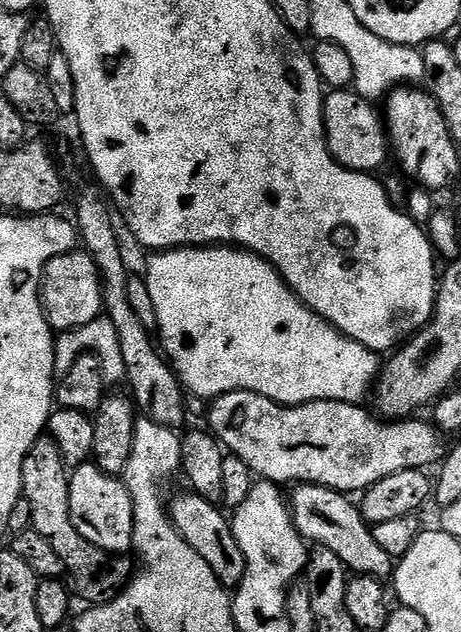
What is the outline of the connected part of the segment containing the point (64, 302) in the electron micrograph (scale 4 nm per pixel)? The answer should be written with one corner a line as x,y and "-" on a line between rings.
74,251
48,261
44,273
41,274
39,305
43,310
44,320
46,317
50,327
58,329
56,332
61,335
72,329
87,327
87,323
102,316
105,300
95,259
91,259
91,255
84,251

